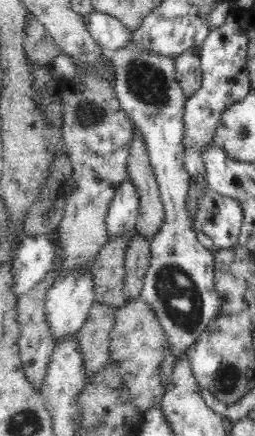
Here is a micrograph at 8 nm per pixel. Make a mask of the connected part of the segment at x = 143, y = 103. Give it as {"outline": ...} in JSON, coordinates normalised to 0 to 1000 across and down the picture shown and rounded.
{"outline":[[[506,94],[471,112],[424,122],[424,133],[431,133],[431,147],[447,156],[447,200],[459,225],[471,229],[482,257],[498,259],[498,266],[518,275],[522,294],[541,294],[561,310],[643,470],[639,516],[588,553],[592,596],[549,688],[596,702],[596,711],[612,718],[655,768],[655,780],[671,787],[663,794],[671,810],[686,814],[690,823],[706,823],[718,814],[733,814],[776,771],[812,755],[812,748],[827,748],[827,739],[851,729],[851,720],[867,713],[839,640],[839,585],[831,576],[812,573],[776,555],[773,528],[761,523],[761,509],[749,507],[749,493],[733,484],[749,406],[733,397],[725,369],[718,369],[718,349],[725,349],[718,321],[725,317],[722,248],[737,225],[690,179],[686,131],[639,128],[576,117],[576,112],[522,108],[522,99]]]}

